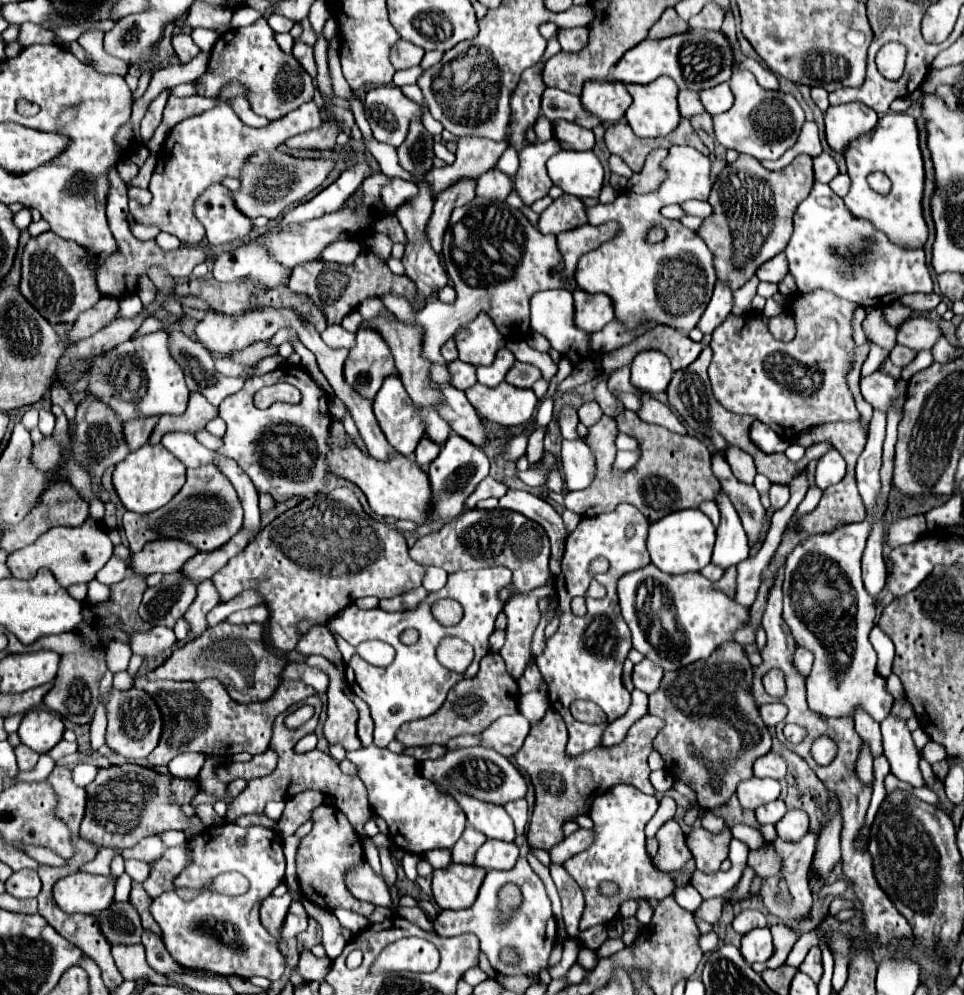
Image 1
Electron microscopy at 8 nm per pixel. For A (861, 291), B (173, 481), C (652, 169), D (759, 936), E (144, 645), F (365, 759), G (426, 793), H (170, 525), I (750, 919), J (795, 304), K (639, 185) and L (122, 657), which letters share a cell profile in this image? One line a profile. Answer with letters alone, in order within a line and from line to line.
A
B
C K
D
E
F G
H
I
J
L

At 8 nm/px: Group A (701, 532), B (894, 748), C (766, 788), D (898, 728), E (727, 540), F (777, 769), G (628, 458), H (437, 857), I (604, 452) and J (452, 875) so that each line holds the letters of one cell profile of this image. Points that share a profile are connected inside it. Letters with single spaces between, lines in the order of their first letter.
A
B D
C
E
F
G
H
I
J

